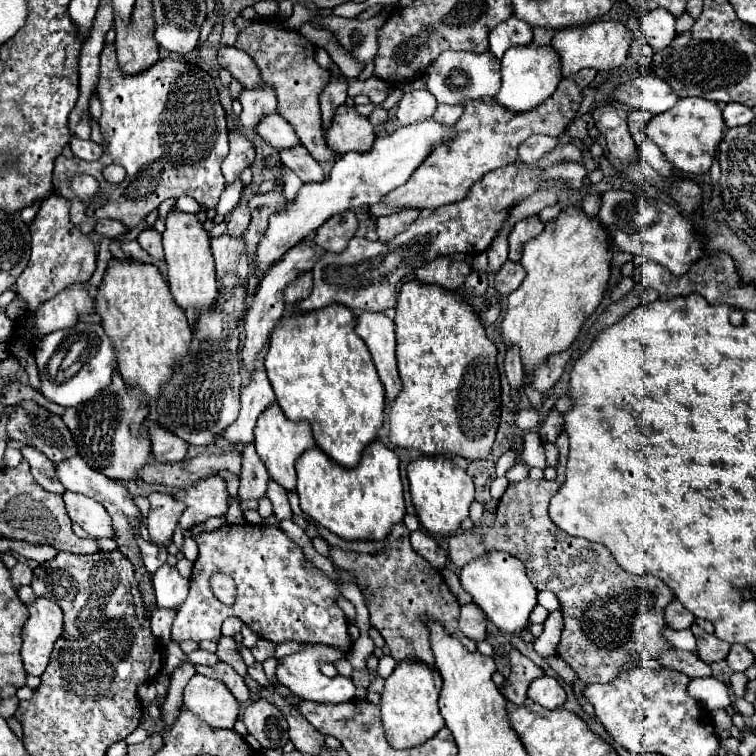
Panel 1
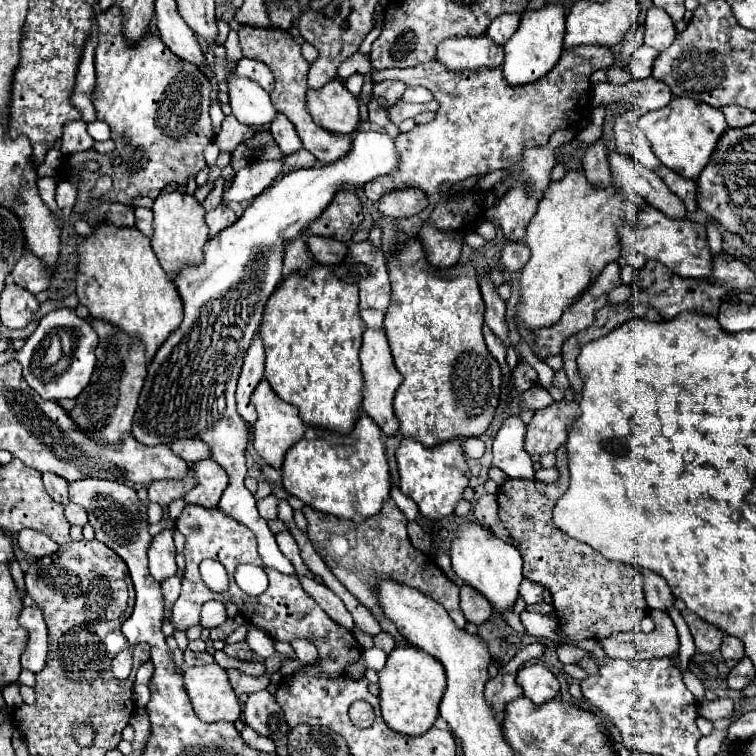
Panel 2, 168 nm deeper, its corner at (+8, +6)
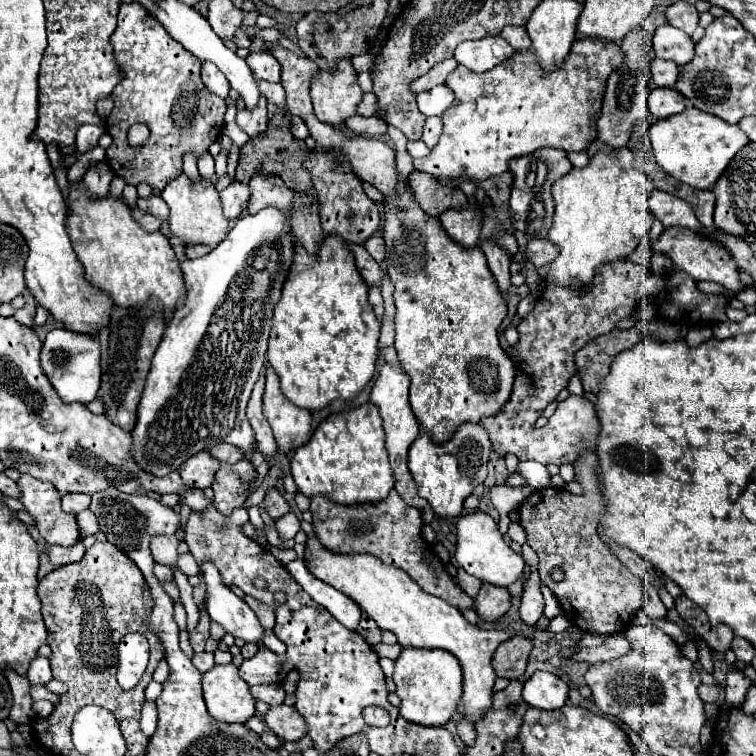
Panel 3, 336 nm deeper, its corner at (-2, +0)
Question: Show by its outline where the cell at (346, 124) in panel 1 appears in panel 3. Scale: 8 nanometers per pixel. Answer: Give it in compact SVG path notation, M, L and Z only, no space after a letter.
M338 61L338 69L334 69L334 73L318 71L310 81L310 95L314 113L324 123L342 125L348 117L356 115L362 89L352 61Z

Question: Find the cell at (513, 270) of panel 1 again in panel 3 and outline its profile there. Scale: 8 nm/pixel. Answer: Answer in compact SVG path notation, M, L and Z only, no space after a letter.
M530 239L528 241L528 261L534 267L544 267L558 257L558 247L548 239Z

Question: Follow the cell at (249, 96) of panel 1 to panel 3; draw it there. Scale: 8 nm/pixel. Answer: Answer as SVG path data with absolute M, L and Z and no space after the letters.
M254 49L246 61L260 79L266 79L270 83L280 83L280 65L276 57L270 53L270 49Z

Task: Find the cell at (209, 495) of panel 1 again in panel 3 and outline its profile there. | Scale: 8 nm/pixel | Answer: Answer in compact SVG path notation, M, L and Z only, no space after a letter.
M242 459L234 465L220 465L212 489L214 489L214 507L222 515L230 515L236 507L244 507L244 501L250 495L250 481L256 481L256 467Z

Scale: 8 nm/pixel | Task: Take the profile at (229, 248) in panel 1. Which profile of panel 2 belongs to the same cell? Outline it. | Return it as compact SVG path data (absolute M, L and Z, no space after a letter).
M218 205L214 211L206 213L206 225L208 225L208 229L210 229L210 237L212 237L212 235L218 235L220 229L226 229L226 227L230 227L232 223L236 223L236 219L238 219L238 217L234 215L234 211L228 209L226 205Z

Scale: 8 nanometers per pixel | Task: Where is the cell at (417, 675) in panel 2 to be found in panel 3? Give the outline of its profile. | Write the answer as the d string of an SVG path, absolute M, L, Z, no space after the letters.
M404 647L394 663L396 693L402 699L400 715L412 723L438 727L446 725L458 709L462 697L462 667L452 653L444 649L414 649Z

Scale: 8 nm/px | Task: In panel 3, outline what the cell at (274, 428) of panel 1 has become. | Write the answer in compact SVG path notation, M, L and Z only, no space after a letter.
M266 367L264 415L282 453L290 453L310 439L310 413L302 407L296 407L284 397L284 393L280 391L278 375L272 367Z

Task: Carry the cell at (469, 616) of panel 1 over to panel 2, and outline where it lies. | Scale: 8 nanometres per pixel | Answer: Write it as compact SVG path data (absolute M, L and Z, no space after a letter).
M470 585L460 589L460 607L464 617L474 625L482 625L492 615L492 605Z

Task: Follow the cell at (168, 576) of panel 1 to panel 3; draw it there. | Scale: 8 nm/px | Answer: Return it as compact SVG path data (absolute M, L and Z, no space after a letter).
M154 537L154 541L150 541L150 551L154 555L154 561L162 563L162 565L176 565L178 561L178 539L174 537Z

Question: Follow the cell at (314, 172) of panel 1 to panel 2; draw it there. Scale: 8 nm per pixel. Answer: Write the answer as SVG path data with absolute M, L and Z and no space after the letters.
M278 113L276 119L270 123L270 133L284 155L294 155L302 149L302 141L294 129L294 125L286 119L286 115Z

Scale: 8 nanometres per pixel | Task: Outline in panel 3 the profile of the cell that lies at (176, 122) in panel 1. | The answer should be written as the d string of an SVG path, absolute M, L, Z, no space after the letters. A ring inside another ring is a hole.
M136 1L120 5L118 27L110 41L116 63L126 75L112 91L114 109L106 125L114 141L106 149L106 161L128 185L146 181L150 187L164 189L170 179L180 175L182 155L186 151L200 157L208 151L210 143L218 139L224 125L226 103L202 85L202 61L174 41ZM134 123L144 123L150 129L150 137L142 147L130 147L128 143L128 129Z

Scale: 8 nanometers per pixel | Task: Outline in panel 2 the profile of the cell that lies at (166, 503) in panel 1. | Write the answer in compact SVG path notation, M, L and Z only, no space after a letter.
M192 471L182 481L156 481L148 485L148 499L150 503L158 503L162 509L168 507L174 499L184 497L194 485Z

